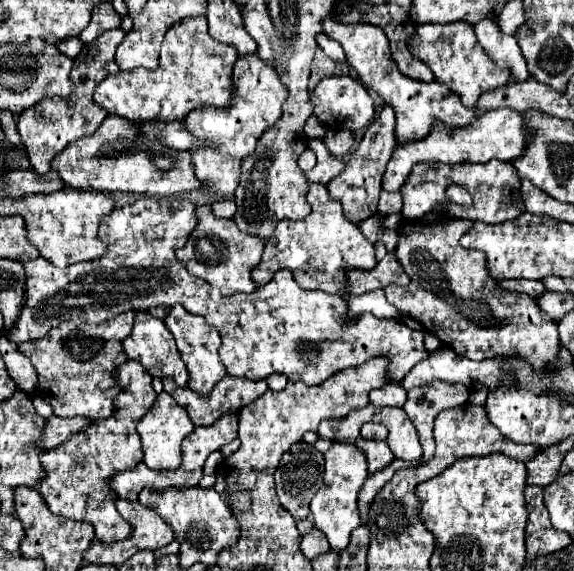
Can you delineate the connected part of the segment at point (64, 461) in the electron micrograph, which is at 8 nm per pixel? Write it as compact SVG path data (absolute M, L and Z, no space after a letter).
M127 360L125 364L121 364L113 372L113 380L121 388L121 394L133 396L135 402L121 404L119 400L115 400L115 412L107 420L97 420L85 430L73 434L61 446L43 450L39 454L39 462L43 466L39 492L43 494L49 510L71 520L89 522L101 542L125 540L131 534L131 526L115 510L117 494L113 494L113 490L107 486L107 478L111 478L119 470L133 468L143 460L135 422L139 422L147 414L157 398L151 386L151 374L137 360Z

